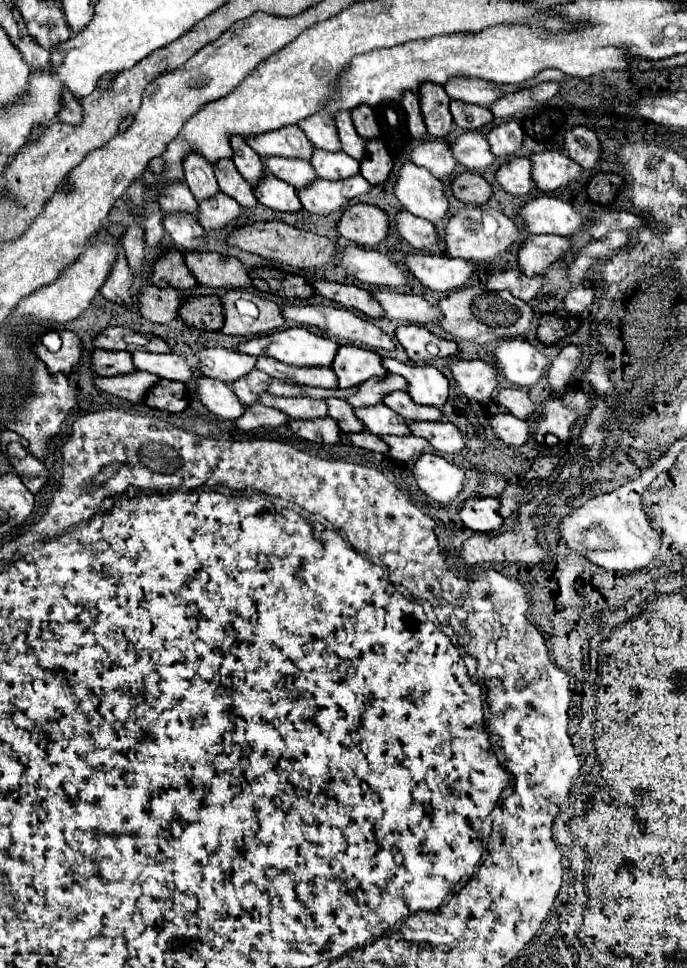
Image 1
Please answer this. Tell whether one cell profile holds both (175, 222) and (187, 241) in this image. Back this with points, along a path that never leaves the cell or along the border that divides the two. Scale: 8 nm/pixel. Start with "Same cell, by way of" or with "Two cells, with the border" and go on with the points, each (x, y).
Same cell, by way of (179, 232)

